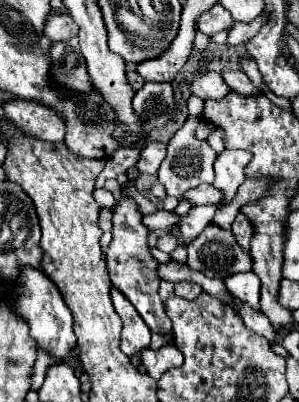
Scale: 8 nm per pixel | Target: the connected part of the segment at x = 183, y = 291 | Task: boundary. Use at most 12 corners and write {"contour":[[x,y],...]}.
{"contour":[[177,282],[175,296],[195,300],[203,290],[193,282]]}

